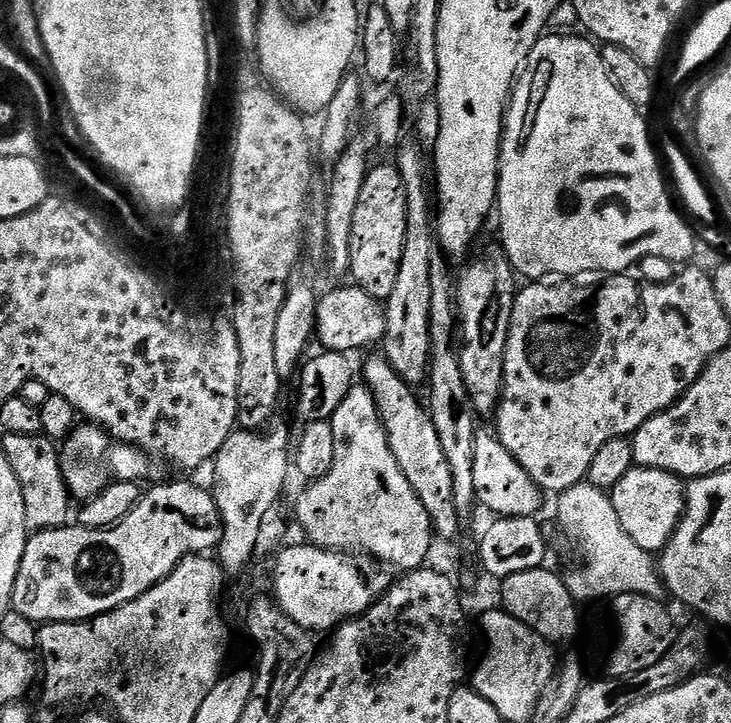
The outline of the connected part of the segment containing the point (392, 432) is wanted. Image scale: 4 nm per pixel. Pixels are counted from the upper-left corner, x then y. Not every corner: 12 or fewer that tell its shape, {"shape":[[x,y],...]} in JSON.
{"shape":[[383,355],[371,390],[433,531],[455,541],[462,514],[442,438],[413,385]]}

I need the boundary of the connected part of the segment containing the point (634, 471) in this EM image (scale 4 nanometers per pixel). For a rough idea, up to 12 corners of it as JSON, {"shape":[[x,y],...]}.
{"shape":[[633,467],[610,490],[622,530],[664,551],[686,484]]}

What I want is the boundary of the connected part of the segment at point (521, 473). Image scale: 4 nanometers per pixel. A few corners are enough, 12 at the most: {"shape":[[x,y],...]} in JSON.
{"shape":[[477,429],[477,503],[540,514],[545,495],[495,433]]}

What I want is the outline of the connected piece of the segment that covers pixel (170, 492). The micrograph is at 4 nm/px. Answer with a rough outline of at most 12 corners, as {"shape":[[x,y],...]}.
{"shape":[[160,484],[113,528],[33,532],[11,611],[89,620],[219,545],[211,491]]}

